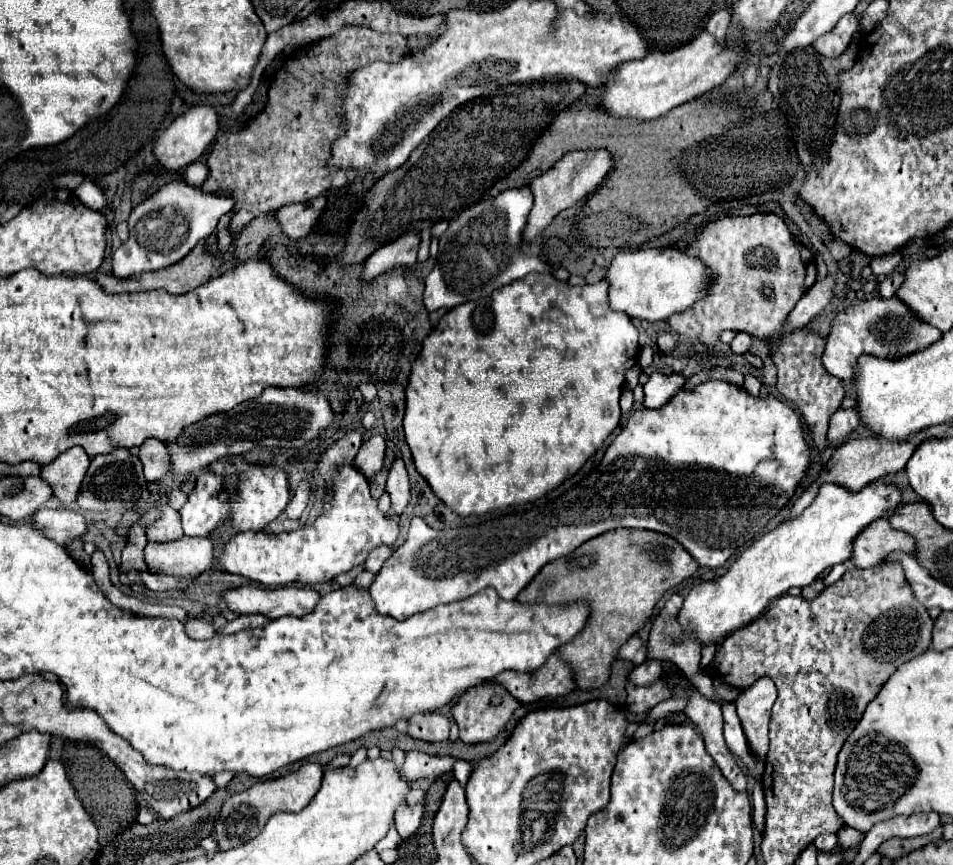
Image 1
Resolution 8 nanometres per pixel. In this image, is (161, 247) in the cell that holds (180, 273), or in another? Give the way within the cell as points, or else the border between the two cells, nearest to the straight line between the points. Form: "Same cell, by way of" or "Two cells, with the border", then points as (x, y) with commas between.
Two cells, with the border (110, 273), (116, 279), (127, 279), (128, 277), (138, 276), (145, 272), (159, 271), (166, 267), (171, 267), (184, 259), (200, 241), (206, 240)

